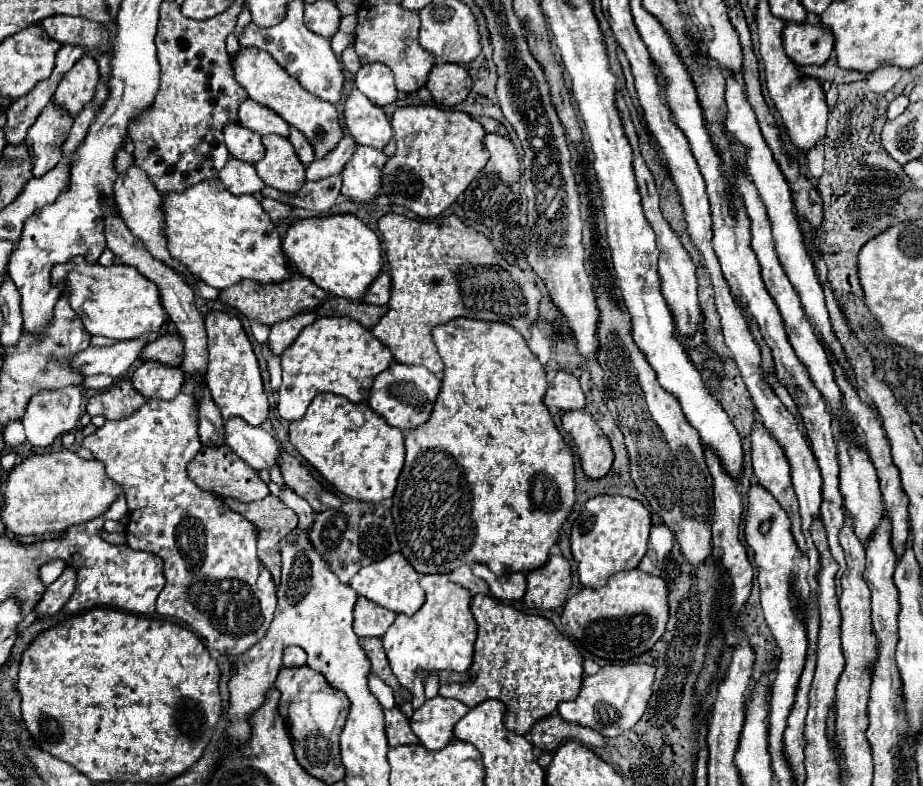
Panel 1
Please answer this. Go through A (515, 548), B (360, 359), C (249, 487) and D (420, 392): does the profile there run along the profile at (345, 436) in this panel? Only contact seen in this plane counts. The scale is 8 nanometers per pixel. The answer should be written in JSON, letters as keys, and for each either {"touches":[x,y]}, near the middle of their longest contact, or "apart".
{"A":{"touches":[403,463]},"B":{"touches":[330,393]},"C":"apart","D":{"touches":[383,418]}}

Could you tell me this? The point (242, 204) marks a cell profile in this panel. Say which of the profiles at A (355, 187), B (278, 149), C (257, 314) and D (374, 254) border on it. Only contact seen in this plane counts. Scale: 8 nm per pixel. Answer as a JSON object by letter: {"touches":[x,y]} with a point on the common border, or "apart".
{"A":"apart","B":"apart","C":{"touches":[259,284]},"D":{"touches":[284,254]}}

